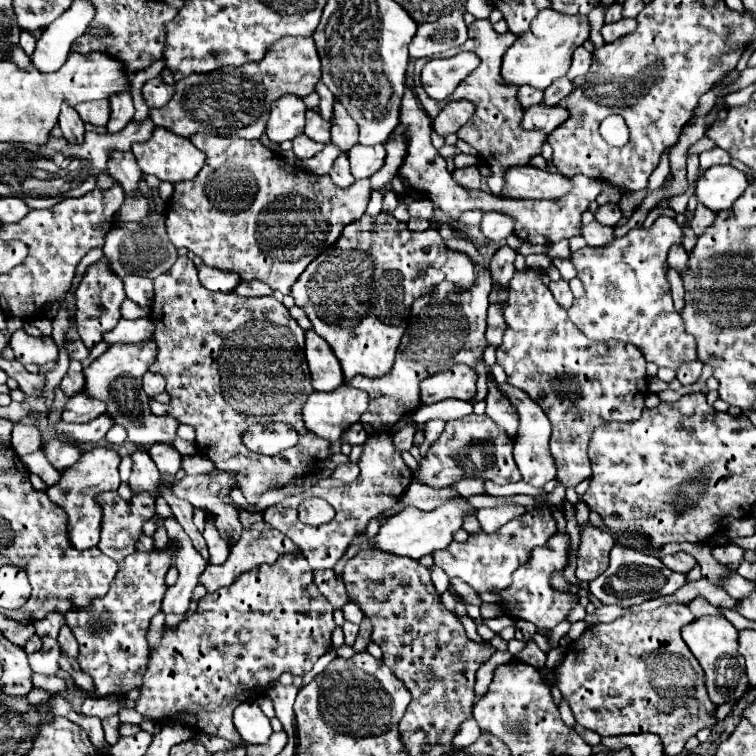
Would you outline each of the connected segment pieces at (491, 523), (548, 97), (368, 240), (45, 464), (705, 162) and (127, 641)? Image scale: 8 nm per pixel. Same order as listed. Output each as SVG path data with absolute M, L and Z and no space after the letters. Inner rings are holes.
M496 506L496 508L480 508L476 512L478 520L480 520L480 526L484 532L494 532L498 526L522 516L526 512L524 506Z
M564 76L564 78L558 78L552 86L546 88L546 92L544 92L544 104L556 106L556 104L562 102L570 92L572 92L572 82L570 82L566 76Z
M382 212L378 216L364 214L358 222L348 224L340 240L314 258L314 262L302 272L298 282L292 286L292 296L296 306L308 314L314 324L314 332L320 334L334 350L346 382L358 374L380 378L390 372L400 338L408 326L408 322L402 320L402 312L408 312L410 304L418 296L426 294L442 280L450 280L458 288L470 288L474 282L474 266L470 258L462 252L448 250L436 230L410 232L406 224L398 222L392 214Z
M38 450L38 452L30 454L30 456L24 456L22 460L24 460L24 464L28 466L30 472L36 472L36 474L40 476L44 481L44 484L46 484L46 488L58 484L58 480L60 480L60 472L54 470L54 467L46 458L45 452Z
M714 148L714 150L708 150L708 152L702 152L700 154L700 166L706 170L710 166L716 166L716 164L730 164L730 154L728 152L722 152L722 148Z
M172 548L164 552L152 550L150 554L134 552L134 556L126 556L126 560L118 564L118 576L114 576L106 596L94 600L90 608L82 608L82 612L66 612L66 624L74 632L80 646L78 666L94 682L94 692L78 688L82 696L126 696L130 690L142 686L142 676L148 662L146 630L152 616L160 612L162 598L168 590L164 578L170 566Z

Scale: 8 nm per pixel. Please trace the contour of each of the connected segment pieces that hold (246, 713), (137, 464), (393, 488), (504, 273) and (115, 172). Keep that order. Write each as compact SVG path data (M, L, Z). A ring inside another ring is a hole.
M256 702L240 704L234 710L234 726L240 732L242 740L248 744L264 744L273 733L270 720Z
M146 450L132 452L132 476L130 476L130 488L134 492L156 492L158 490L158 478L160 472L156 464L150 460Z
M396 426L372 428L372 432L368 434L368 440L364 442L364 450L358 462L360 476L352 484L346 484L344 488L328 488L328 490L324 488L322 492L318 492L318 496L332 502L336 510L336 516L328 526L288 532L288 536L292 536L290 540L298 546L302 556L308 558L312 570L334 568L334 564L342 558L350 542L354 542L358 534L366 530L368 522L372 518L378 518L386 506L390 506L392 502L398 502L404 490L408 488L408 484L412 482L412 470L404 464L402 452L396 450L392 442L394 432L396 432Z
M500 246L496 254L490 260L490 272L492 272L492 284L498 286L500 290L508 290L508 284L516 272L514 268L514 258L516 252L508 246Z
M110 152L108 160L108 172L112 178L120 182L124 188L124 194L138 192L138 180L142 178L142 170L138 168L132 152Z

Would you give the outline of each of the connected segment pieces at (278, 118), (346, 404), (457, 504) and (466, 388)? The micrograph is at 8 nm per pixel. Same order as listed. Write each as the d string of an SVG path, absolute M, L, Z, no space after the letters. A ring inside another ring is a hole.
M282 96L274 102L270 110L270 120L266 122L266 136L274 144L282 144L286 140L294 140L302 134L304 128L304 112L306 106L298 96Z
M340 386L334 392L312 392L302 408L302 418L312 434L336 442L350 424L360 422L366 408L366 392L352 386Z
M446 500L446 504L438 506L432 512L422 512L418 508L404 508L396 516L382 518L380 520L380 530L372 538L372 548L396 556L408 556L412 560L422 558L424 554L432 554L436 550L446 548L452 542L452 532L462 528L462 520L466 514L474 514L472 506L466 500Z
M464 364L454 366L452 372L430 376L420 384L422 404L434 404L446 398L470 402L474 400L474 396L476 396L476 372L472 372L472 368Z

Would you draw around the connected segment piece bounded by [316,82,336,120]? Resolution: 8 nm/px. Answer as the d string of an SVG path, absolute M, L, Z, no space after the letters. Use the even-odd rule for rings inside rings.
M318 82L316 84L316 94L320 96L320 114L326 118L326 120L330 120L332 118L332 104L334 104L334 94L326 88L326 84L324 82Z

